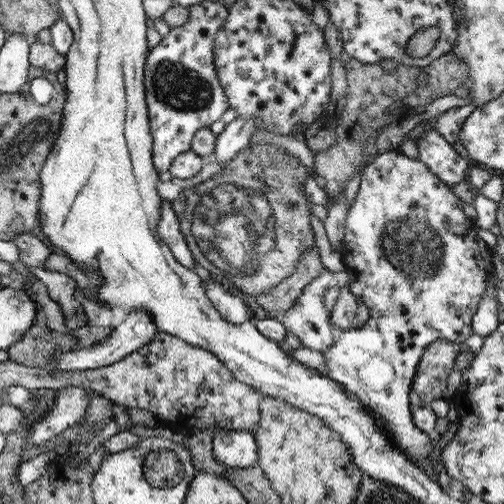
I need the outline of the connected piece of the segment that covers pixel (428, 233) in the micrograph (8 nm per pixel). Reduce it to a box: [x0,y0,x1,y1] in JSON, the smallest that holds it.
[322,150,492,472]

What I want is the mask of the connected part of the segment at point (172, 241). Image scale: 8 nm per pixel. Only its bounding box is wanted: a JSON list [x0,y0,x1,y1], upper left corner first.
[158,197,192,272]

